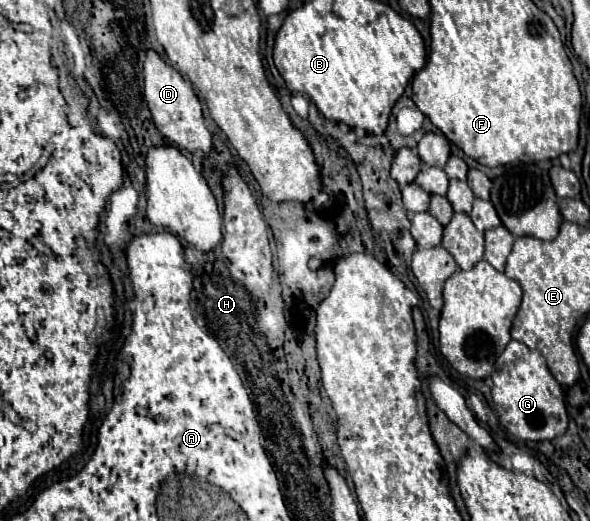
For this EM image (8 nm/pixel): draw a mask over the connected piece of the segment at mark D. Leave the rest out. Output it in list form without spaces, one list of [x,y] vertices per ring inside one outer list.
[[[154,50],[146,52],[144,60],[144,100],[152,114],[154,126],[178,148],[202,148],[204,154],[212,148],[212,135],[205,126],[202,106],[190,82],[178,70],[166,64]]]

